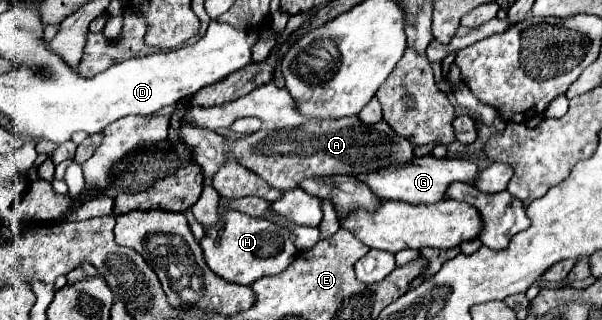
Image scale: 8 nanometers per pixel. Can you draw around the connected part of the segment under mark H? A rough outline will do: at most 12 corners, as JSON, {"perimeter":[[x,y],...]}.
{"perimeter":[[203,187],[191,207],[213,273],[251,285],[287,269],[287,227],[221,207]]}

